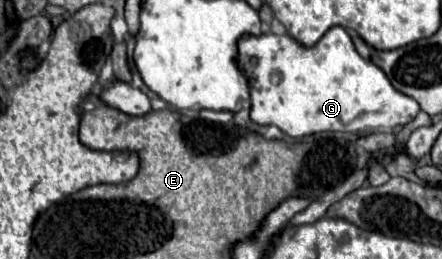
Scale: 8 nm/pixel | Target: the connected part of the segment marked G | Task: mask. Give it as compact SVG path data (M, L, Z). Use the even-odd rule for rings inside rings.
M332 27L314 47L304 47L290 35L262 33L260 37L250 35L240 39L238 49L238 65L250 79L250 119L258 125L276 125L294 139L322 131L390 131L398 125L406 125L420 111L420 105L412 97L392 87L390 79L378 65L360 57L344 27Z

